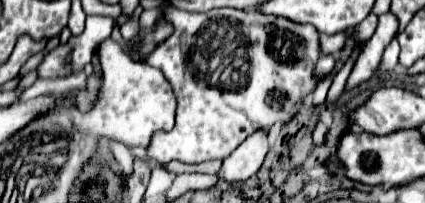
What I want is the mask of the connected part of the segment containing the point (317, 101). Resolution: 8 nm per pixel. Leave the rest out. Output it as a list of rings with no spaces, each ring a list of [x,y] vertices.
[[[328,77],[321,81],[313,92],[313,105],[321,105],[325,102],[328,90],[332,84],[333,78]]]

